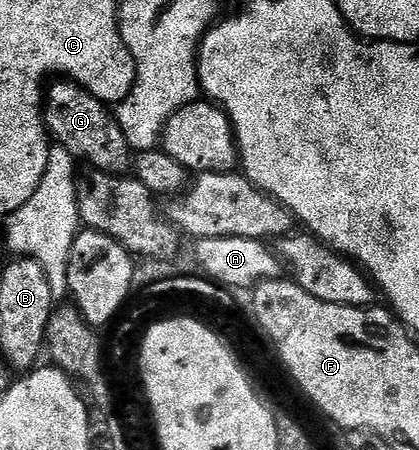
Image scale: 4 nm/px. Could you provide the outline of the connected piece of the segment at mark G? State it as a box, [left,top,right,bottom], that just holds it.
[43,79,133,174]

